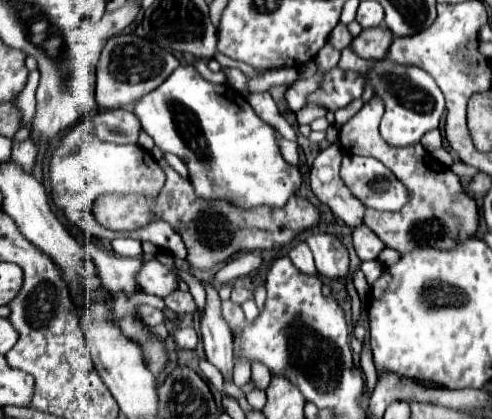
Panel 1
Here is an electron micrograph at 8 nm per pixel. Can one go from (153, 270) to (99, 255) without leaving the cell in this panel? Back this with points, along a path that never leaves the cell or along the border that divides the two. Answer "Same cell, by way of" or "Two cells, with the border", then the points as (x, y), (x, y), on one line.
Two cells, with the border (141, 289), (141, 286), (138, 284), (137, 281), (137, 275), (140, 273), (140, 270), (142, 269), (144, 259)

